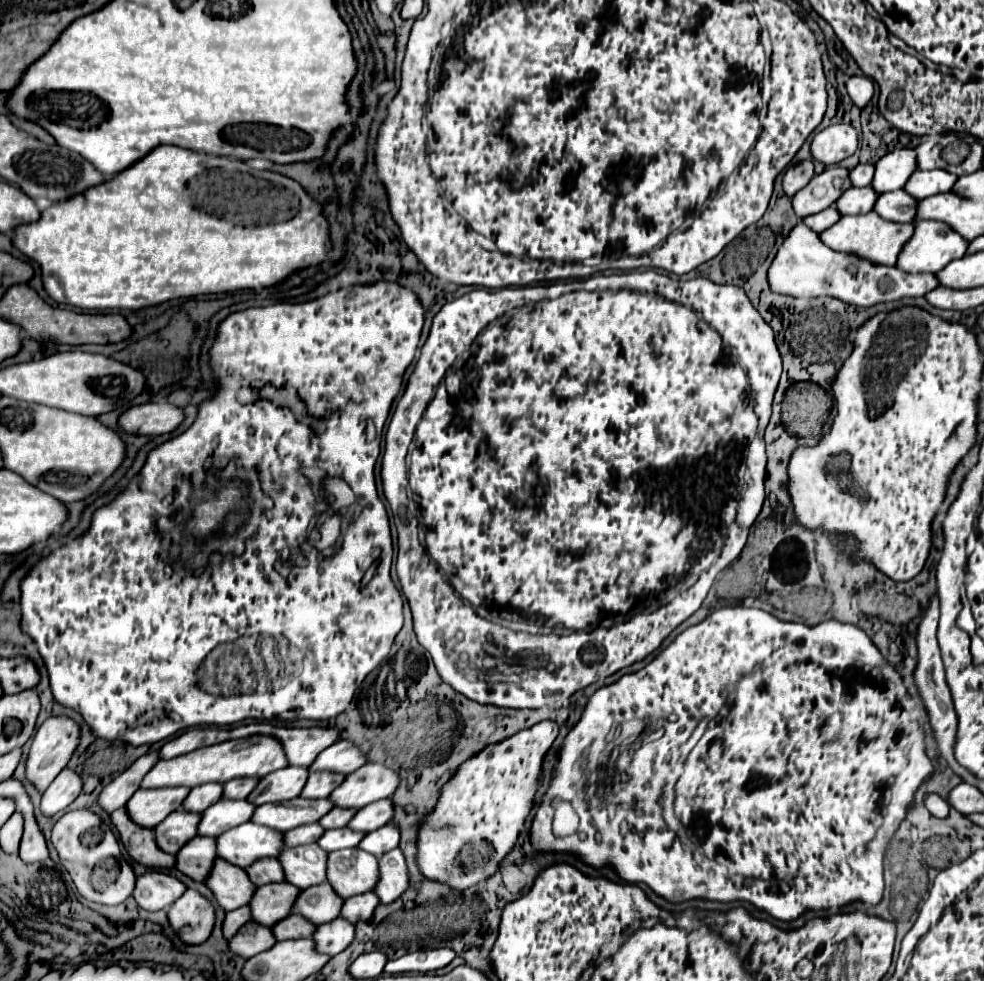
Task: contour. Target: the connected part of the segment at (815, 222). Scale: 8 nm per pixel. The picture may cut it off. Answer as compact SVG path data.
M829 207L829 209L825 209L825 211L817 213L817 215L811 215L811 217L805 217L805 219L801 219L801 221L803 221L807 227L815 229L817 233L821 233L821 231L829 229L831 225L835 225L839 219L841 219L841 213L839 213L839 209L835 209L835 207Z

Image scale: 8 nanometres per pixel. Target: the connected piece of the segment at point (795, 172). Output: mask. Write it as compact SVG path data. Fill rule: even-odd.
M801 161L797 165L791 165L783 175L783 189L789 197L793 197L799 189L807 185L809 179L813 179L813 161Z

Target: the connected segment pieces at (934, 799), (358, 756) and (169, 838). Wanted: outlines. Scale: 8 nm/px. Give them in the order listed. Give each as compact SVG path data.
M935 793L927 795L927 799L925 799L925 807L929 809L931 815L935 815L935 817L939 817L939 819L945 819L945 817L949 815L949 803L943 801L943 799L941 799L939 795L935 795Z
M337 741L319 753L309 771L337 771L349 775L365 763L369 763L369 757L365 757L365 753L361 753L361 749L357 749L351 741Z
M175 811L163 823L159 823L153 831L157 837L157 845L167 853L177 853L181 845L191 841L197 835L197 825L201 815L189 811Z

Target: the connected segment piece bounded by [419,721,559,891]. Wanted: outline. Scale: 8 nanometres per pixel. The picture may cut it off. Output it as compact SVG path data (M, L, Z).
M541 721L519 735L485 747L457 769L445 785L435 813L427 815L421 825L419 867L427 879L463 891L497 871L499 861L511 851L519 827L525 823L541 781L543 757L557 733L555 721Z

